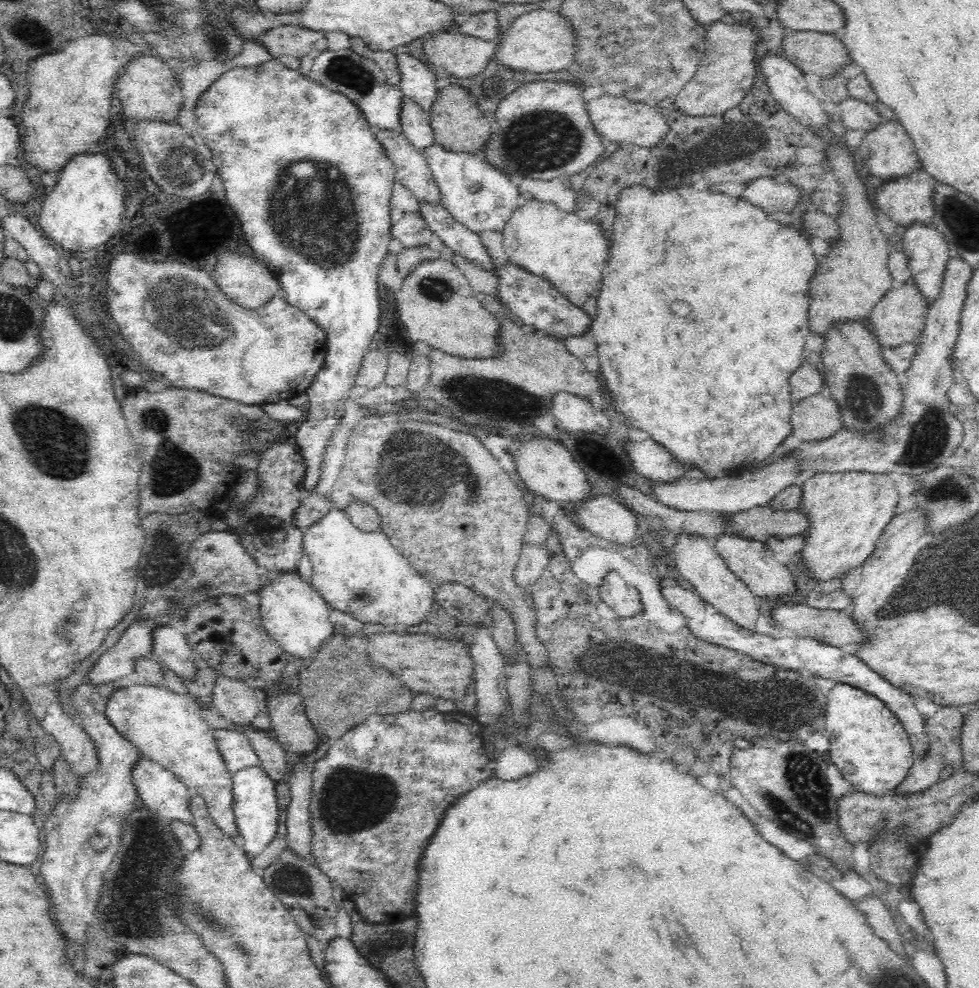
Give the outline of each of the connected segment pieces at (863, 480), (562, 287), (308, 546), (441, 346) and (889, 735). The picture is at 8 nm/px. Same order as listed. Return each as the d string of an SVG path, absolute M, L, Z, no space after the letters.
M850 470L810 474L803 484L802 500L798 509L805 512L811 522L805 538L809 543L801 556L813 578L819 582L843 578L848 570L860 566L874 552L886 525L896 515L898 503L899 490L889 473Z
M525 196L501 233L509 262L546 278L560 294L582 308L590 294L600 290L608 260L608 240L598 222L582 220L580 216L558 208L553 202Z
M334 508L324 518L308 526L304 530L302 544L313 572L312 588L324 597L331 608L342 610L363 623L382 624L388 629L396 624L414 626L420 624L436 604L435 591L430 582L392 546L389 535L381 528L360 530L353 525L345 510Z
M423 260L403 280L403 285L398 293L398 314L402 323L408 329L408 337L415 342L416 347L429 347L441 352L470 359L504 357L500 341L501 322L496 315L482 306L475 297L475 291L470 286L468 279L462 275L454 263L443 260Z
M837 683L827 694L823 731L832 742L830 758L838 770L852 770L850 776L844 776L852 782L853 789L866 794L882 795L890 793L902 782L913 765L913 748L909 734L900 719L885 705L878 696L846 683Z

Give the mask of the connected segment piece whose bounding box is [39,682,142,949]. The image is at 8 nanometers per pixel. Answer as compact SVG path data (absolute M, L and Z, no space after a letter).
M84 682L73 692L73 708L77 710L83 720L83 727L96 743L100 768L83 778L81 787L78 789L78 798L74 802L68 799L56 802L56 808L44 818L46 850L43 854L39 881L46 884L52 894L56 922L63 931L63 935L73 942L76 949L84 949L84 937L86 928L90 922L95 922L96 904L98 894L102 888L102 874L111 866L115 858L116 850L120 846L120 833L122 818L128 817L131 811L139 805L139 794L133 779L134 765L142 758L141 753L127 738L121 736L115 726L109 721L106 714L106 707L109 698L116 692L116 688L106 682L104 684L93 684Z

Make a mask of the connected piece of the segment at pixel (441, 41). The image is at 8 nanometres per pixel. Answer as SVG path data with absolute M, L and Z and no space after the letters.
M446 28L428 35L423 49L428 64L442 66L452 76L470 78L485 70L494 57L496 41Z

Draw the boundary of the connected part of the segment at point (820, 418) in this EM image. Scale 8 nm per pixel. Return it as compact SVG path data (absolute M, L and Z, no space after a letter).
M827 392L812 394L795 402L791 425L791 435L806 441L828 438L844 427L840 407Z

